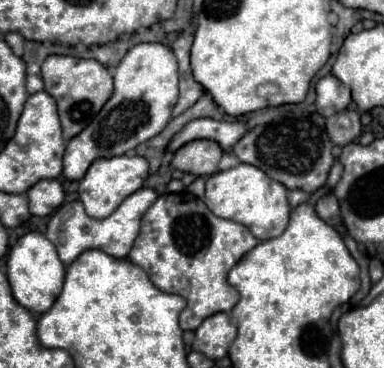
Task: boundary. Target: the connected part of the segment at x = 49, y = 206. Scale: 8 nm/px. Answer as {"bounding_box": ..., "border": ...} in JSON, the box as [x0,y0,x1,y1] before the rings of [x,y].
{"bounding_box":[27,179,65,217],"border":[[[43,179],[27,191],[27,197],[29,197],[29,211],[37,217],[45,217],[55,213],[63,205],[65,193],[57,179]]]}

